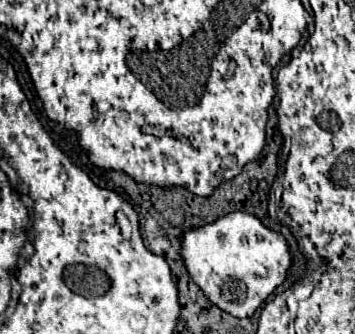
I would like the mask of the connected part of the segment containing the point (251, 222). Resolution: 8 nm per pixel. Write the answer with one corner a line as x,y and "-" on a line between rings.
231,212
211,224
185,232
181,238
181,258
201,292
235,318
251,316
285,280
291,264
285,238
271,232
259,218
247,212

